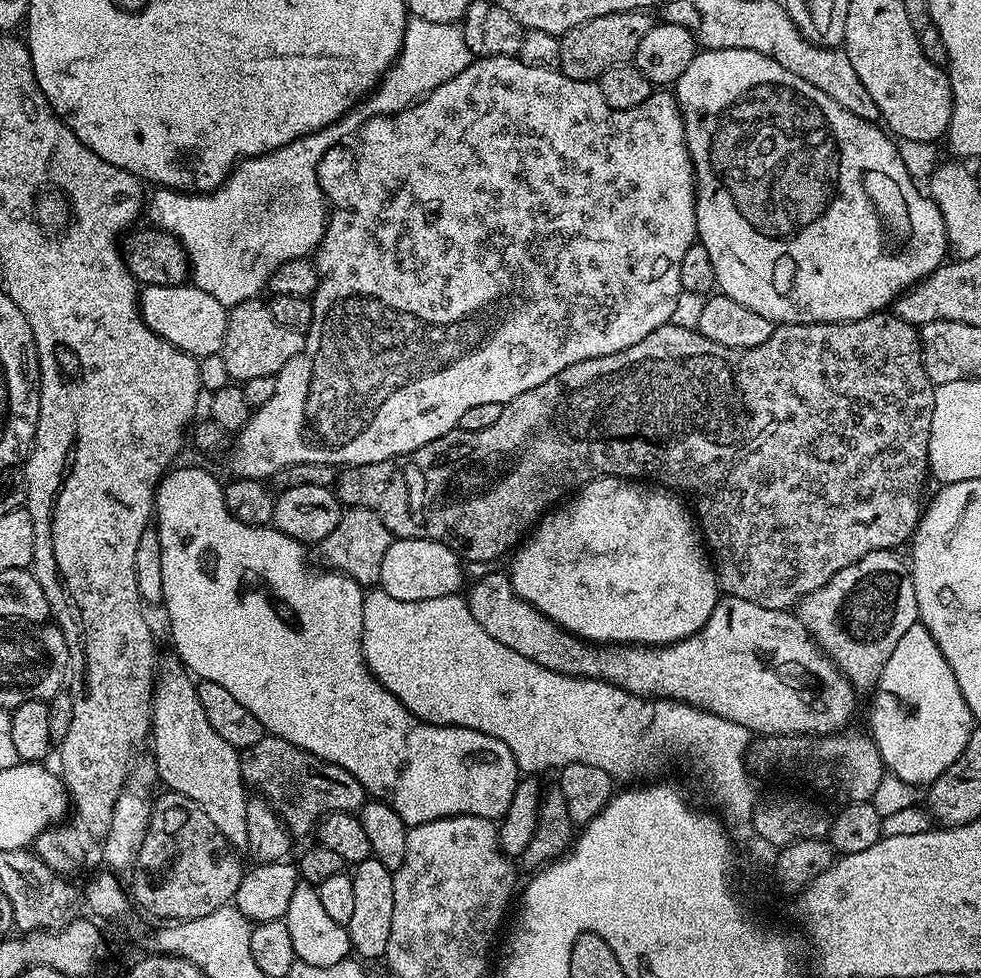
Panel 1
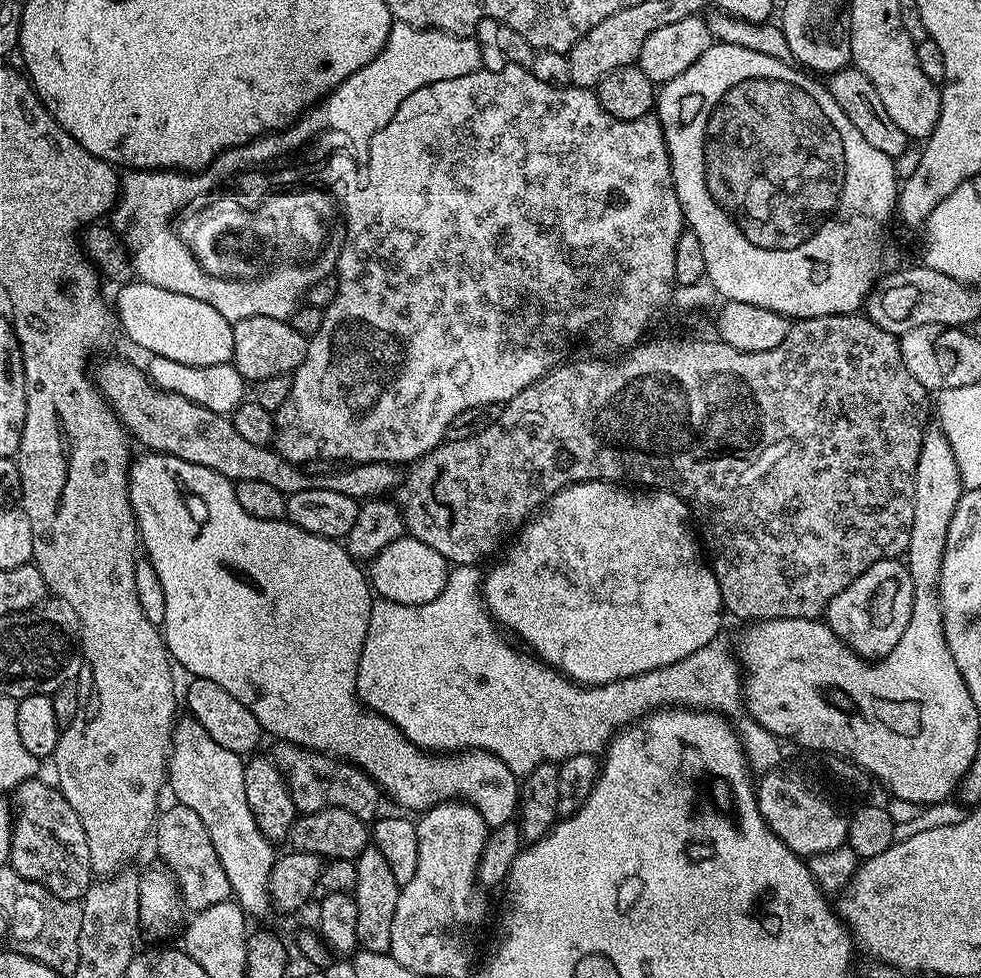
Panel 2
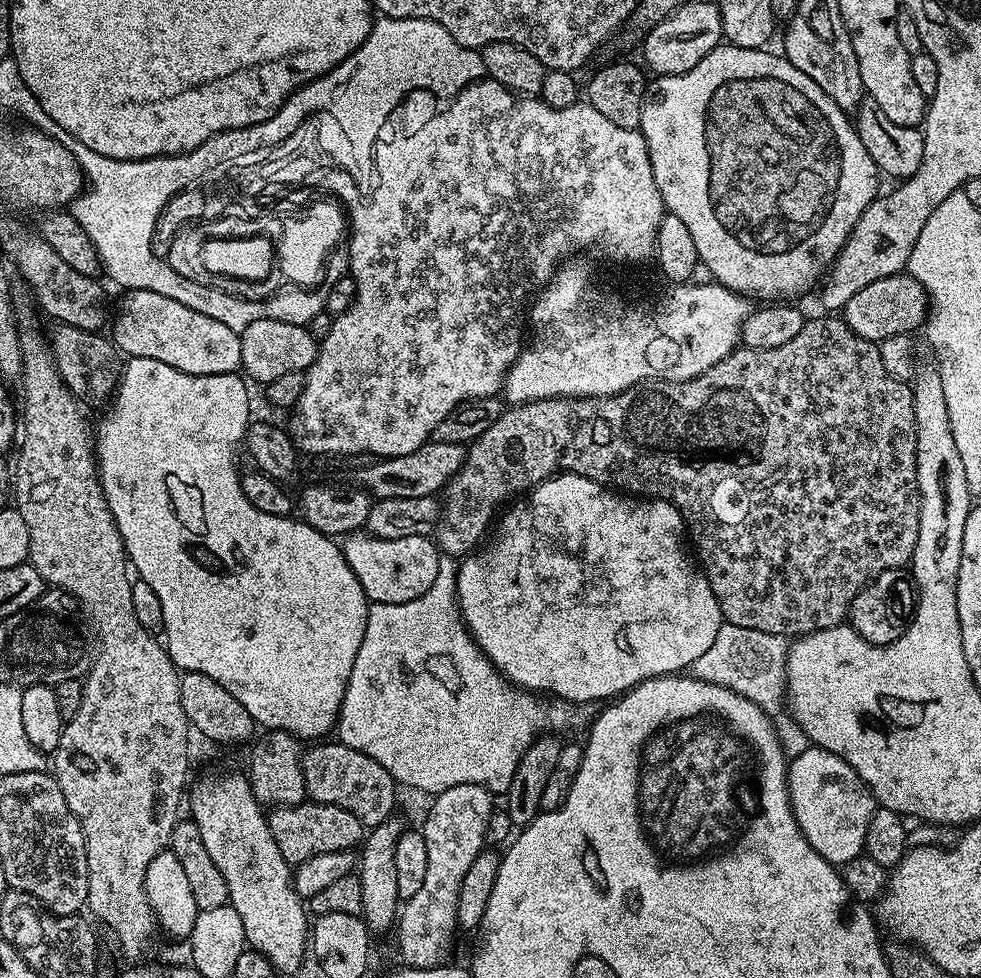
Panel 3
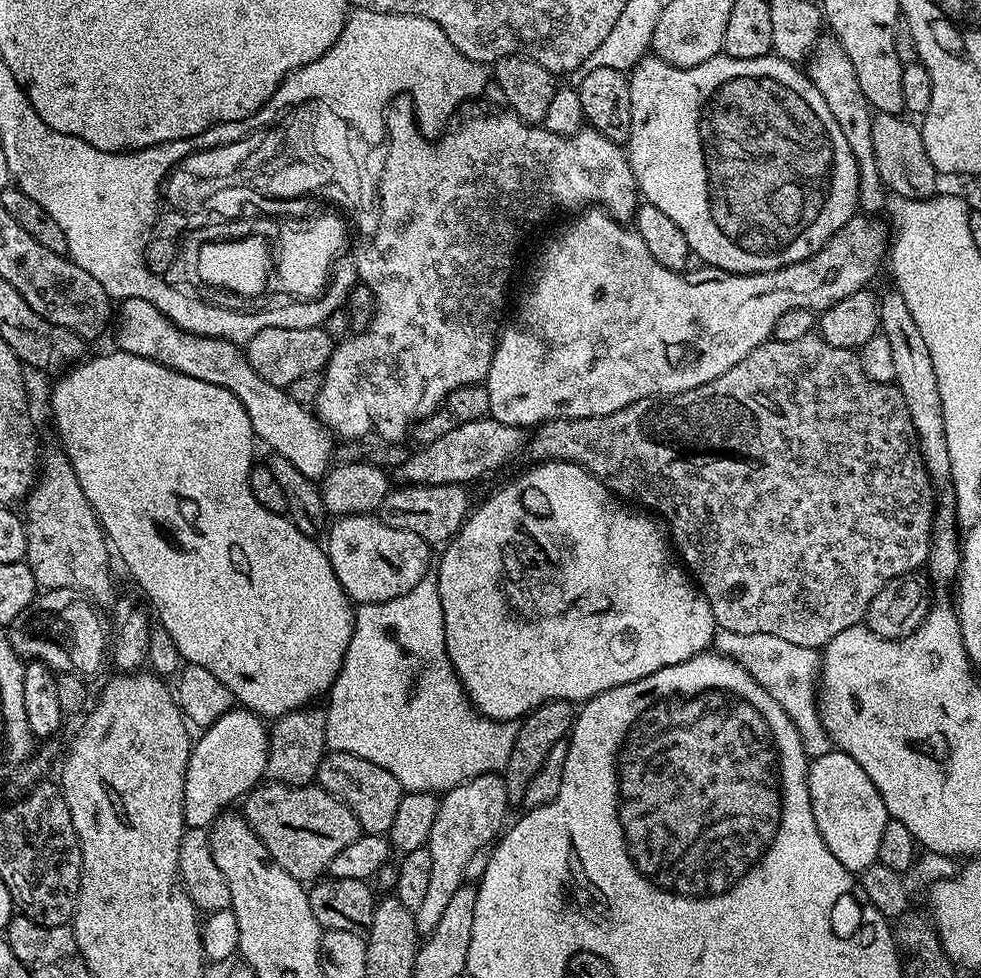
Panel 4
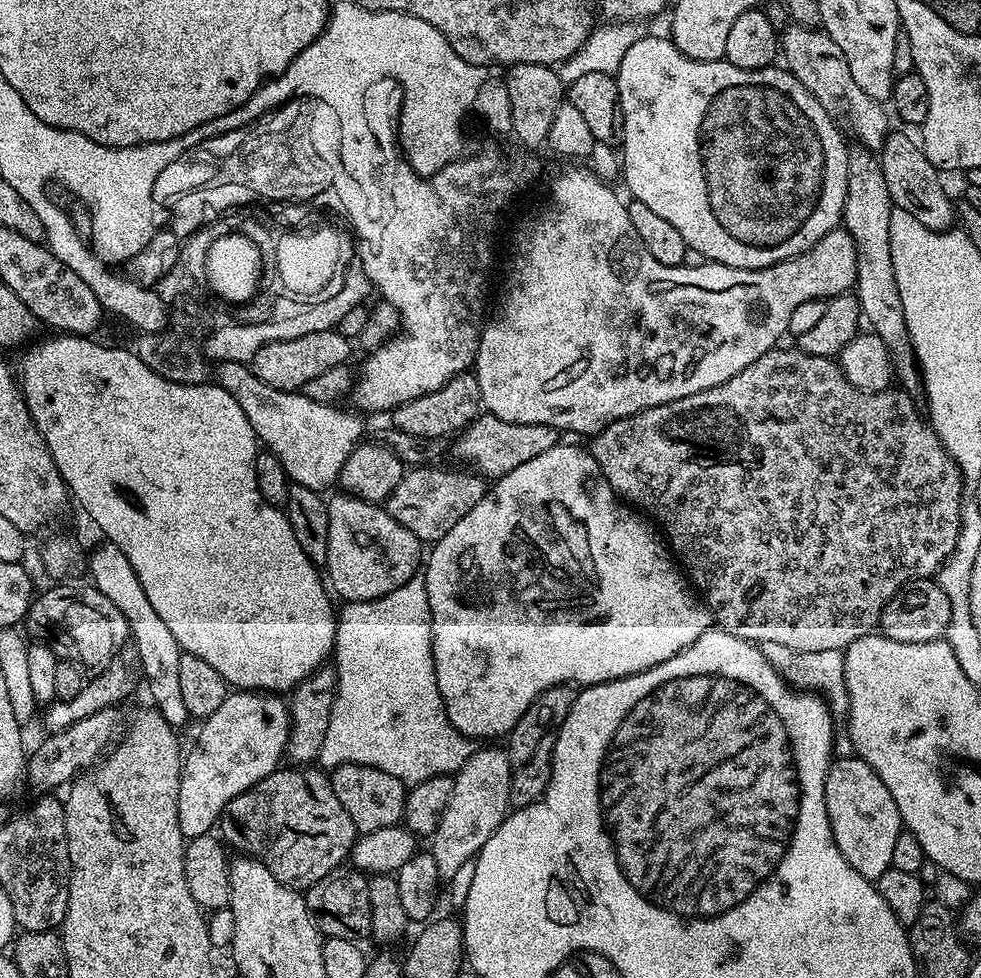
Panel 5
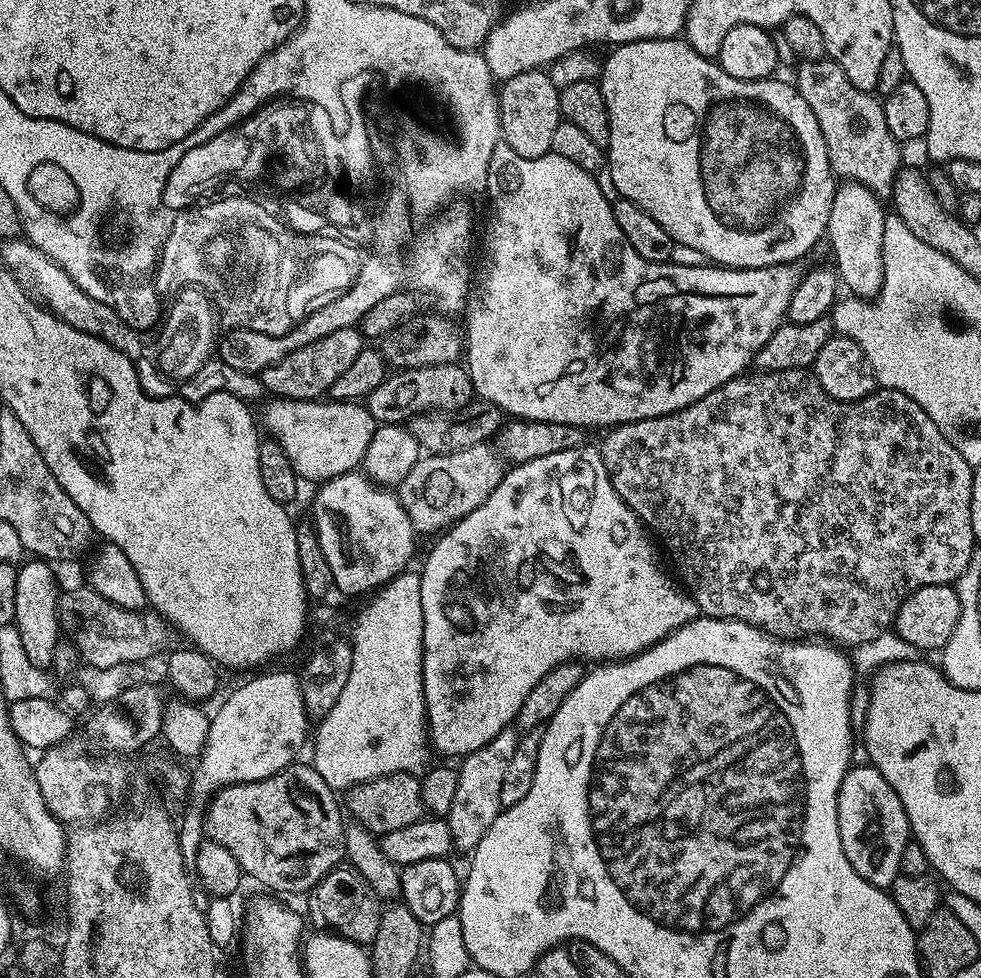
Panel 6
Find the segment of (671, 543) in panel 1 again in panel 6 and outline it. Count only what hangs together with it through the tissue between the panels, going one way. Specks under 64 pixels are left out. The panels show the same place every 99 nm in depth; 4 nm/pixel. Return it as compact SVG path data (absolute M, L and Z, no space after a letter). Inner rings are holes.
M581 446L571 448L570 450L562 450L562 454L550 454L546 458L534 458L525 464L517 464L509 467L504 473L502 482L498 482L498 486L494 486L494 494L490 494L490 498L486 498L486 502L482 502L482 506L478 506L478 510L474 510L470 514L466 514L466 518L462 518L451 528L447 529L439 537L440 540L428 552L428 557L424 560L424 568L419 569L420 581L422 582L422 642L424 643L424 653L422 654L422 686L424 687L424 710L428 722L428 738L433 749L436 748L444 756L456 756L455 758L463 758L469 756L474 750L478 750L482 746L486 746L486 742L490 742L504 728L509 727L515 721L516 715L522 710L522 702L526 702L526 694L530 694L530 690L534 690L534 686L538 686L538 682L542 682L542 678L546 678L546 674L550 674L550 670L554 670L554 666L559 664L567 664L570 660L579 660L581 662L588 660L596 660L592 662L615 662L618 660L626 660L629 656L636 656L640 652L644 652L647 648L653 648L660 640L666 639L670 633L676 632L682 626L686 626L689 622L697 619L701 615L699 606L694 603L692 597L687 591L678 589L672 585L670 577L664 573L662 565L656 561L656 552L652 549L652 544L648 541L649 533L646 531L645 525L641 524L639 516L634 510L630 510L630 506L626 506L626 502L622 502L622 498L614 490L614 486L608 477L608 471L604 465L604 460L600 457L599 451L595 447Z

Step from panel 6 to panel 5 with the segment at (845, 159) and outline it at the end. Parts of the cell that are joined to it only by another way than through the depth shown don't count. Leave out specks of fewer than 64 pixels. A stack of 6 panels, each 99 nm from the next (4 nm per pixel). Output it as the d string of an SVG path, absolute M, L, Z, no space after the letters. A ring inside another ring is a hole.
M789 23L787 27L785 32L783 29L778 40L782 60L784 56L783 67L792 72L794 78L798 78L798 82L802 82L802 86L806 86L810 94L814 94L814 98L818 98L818 102L826 111L832 113L833 117L841 121L844 119L848 123L857 145L869 150L879 150L890 131L889 113L885 105L881 101L870 98L870 94L866 94L866 90L862 90L858 82L854 82L842 50L838 50L838 46L834 46L832 39L819 27L803 28L801 24L793 23Z

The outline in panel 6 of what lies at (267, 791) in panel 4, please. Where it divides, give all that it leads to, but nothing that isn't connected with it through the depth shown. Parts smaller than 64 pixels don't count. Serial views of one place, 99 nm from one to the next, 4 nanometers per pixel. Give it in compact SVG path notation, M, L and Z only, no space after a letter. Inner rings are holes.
M293 762L281 772L260 781L226 785L211 797L203 811L205 837L218 842L218 846L226 846L226 850L230 850L234 858L238 858L241 873L245 877L253 876L264 887L261 889L272 894L307 894L325 874L345 859L346 816L342 811L341 801L340 804L336 801L337 793L330 786L326 786L326 782L322 782L322 774L318 774L318 770L311 763L300 763Z

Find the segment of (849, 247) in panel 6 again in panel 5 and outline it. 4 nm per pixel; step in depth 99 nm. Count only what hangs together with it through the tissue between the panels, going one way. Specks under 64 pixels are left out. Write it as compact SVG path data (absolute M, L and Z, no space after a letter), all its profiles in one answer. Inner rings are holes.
M856 146L848 154L846 174L846 198L842 226L850 234L856 248L856 283L854 295L860 304L861 317L867 327L875 332L892 356L895 379L899 387L909 394L916 394L922 388L922 373L908 336L906 316L902 314L898 282L894 278L894 262L890 258L890 214L892 199L886 190L886 178L882 178L879 159L869 149Z

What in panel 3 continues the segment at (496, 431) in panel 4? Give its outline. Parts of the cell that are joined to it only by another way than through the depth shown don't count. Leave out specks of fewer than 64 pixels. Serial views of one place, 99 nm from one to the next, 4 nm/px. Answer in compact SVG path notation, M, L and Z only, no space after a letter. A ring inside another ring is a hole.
M429 440L427 444L418 446L414 454L402 454L401 456L385 456L373 459L370 466L352 469L351 479L363 488L369 496L376 500L386 498L426 498L436 496L447 485L453 474L464 465L466 455L465 445L451 444L450 442L438 442Z

